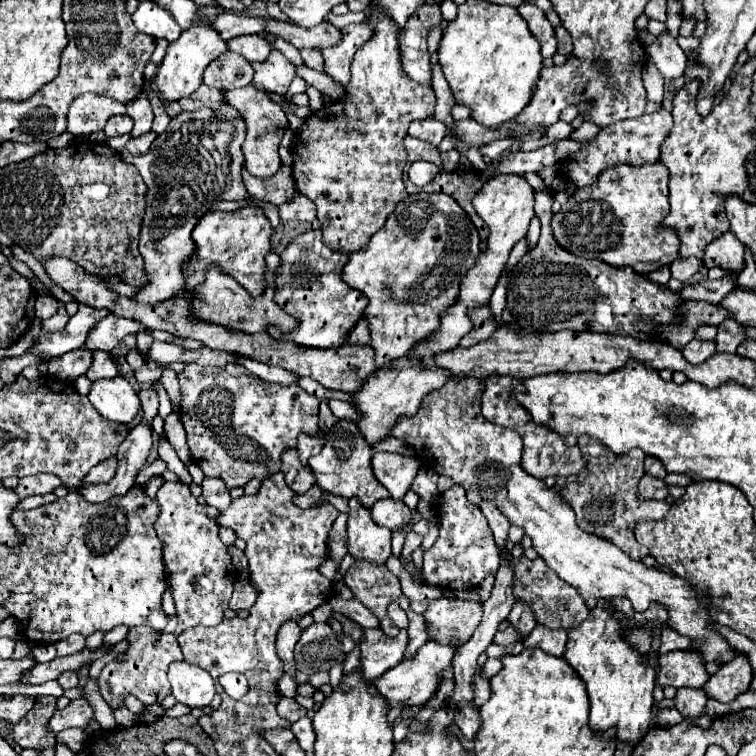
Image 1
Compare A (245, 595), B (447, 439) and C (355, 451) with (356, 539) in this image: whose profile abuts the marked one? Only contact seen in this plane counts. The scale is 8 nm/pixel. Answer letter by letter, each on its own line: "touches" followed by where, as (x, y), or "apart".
A: apart
B: apart
C: touches (359, 501)

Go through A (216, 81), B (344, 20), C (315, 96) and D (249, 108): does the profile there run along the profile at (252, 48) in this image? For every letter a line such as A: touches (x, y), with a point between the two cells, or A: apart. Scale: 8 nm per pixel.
A: touches (239, 54)
B: apart
C: apart
D: apart

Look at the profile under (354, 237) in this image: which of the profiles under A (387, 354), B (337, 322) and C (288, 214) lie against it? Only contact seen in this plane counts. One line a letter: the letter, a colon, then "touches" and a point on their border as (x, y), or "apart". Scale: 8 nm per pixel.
A: touches (381, 227)
B: touches (330, 246)
C: touches (309, 198)

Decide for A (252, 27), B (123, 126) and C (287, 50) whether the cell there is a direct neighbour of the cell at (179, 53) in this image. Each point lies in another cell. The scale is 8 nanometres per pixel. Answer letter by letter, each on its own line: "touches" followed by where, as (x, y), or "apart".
A: touches (217, 28)
B: apart
C: apart

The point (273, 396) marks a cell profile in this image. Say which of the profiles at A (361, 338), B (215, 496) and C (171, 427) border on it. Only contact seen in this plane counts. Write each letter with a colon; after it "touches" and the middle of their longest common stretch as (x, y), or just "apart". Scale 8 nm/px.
A: apart
B: touches (220, 479)
C: touches (185, 436)

